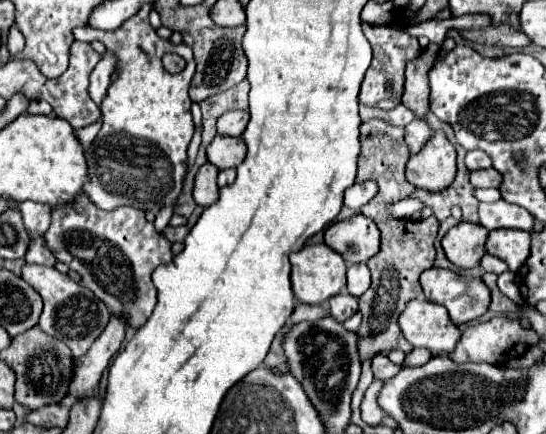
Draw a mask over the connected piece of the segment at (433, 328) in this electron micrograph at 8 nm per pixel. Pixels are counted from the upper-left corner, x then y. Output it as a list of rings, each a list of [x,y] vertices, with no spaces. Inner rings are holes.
[[[427,299],[409,301],[407,309],[399,315],[399,327],[413,347],[427,347],[433,355],[451,353],[461,337],[447,309]]]

